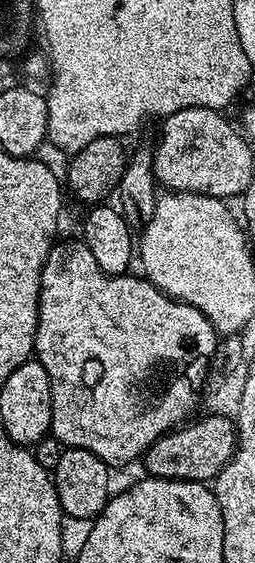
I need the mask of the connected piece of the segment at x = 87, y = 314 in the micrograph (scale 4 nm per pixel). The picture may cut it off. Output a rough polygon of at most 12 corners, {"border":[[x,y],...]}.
{"border":[[56,242],[34,355],[50,435],[108,466],[195,408],[217,333]]}

